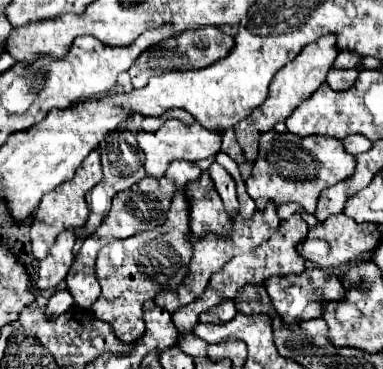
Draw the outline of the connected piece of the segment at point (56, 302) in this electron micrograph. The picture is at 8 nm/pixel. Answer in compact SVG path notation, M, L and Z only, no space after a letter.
M66 289L64 291L56 291L50 297L48 305L46 305L46 313L48 315L60 315L60 313L68 311L72 305L74 305L74 299L72 299L72 295Z

